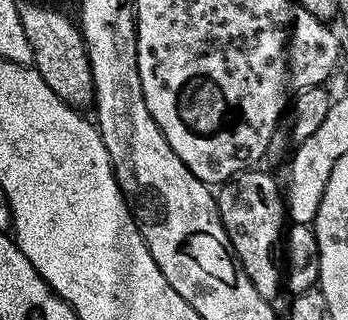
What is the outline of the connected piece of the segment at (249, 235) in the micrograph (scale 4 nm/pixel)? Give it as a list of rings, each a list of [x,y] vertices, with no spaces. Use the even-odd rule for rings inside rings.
[[[244,170],[234,177],[222,189],[223,193],[218,193],[217,207],[223,222],[223,227],[227,229],[227,236],[231,240],[232,249],[243,269],[247,272],[247,277],[253,282],[257,291],[270,294],[281,288],[281,270],[279,274],[279,264],[275,261],[275,247],[280,247],[281,233],[284,231],[285,223],[285,196],[281,191],[281,184],[278,184],[267,172],[255,172],[256,170]]]

